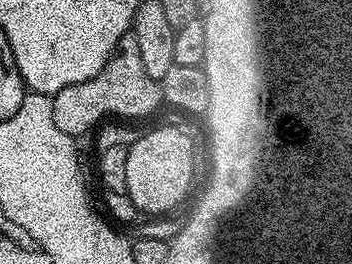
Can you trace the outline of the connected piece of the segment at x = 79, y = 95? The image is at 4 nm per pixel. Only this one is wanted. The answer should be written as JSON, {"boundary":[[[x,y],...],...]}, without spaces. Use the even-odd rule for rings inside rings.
{"boundary":[[[133,35],[121,37],[115,52],[105,62],[105,66],[95,77],[76,85],[65,86],[53,96],[53,122],[60,130],[65,130],[72,138],[79,138],[98,120],[106,121],[106,116],[147,116],[150,112],[160,111],[160,81],[149,78],[145,66],[141,63],[141,53],[137,47],[137,38]]]}

